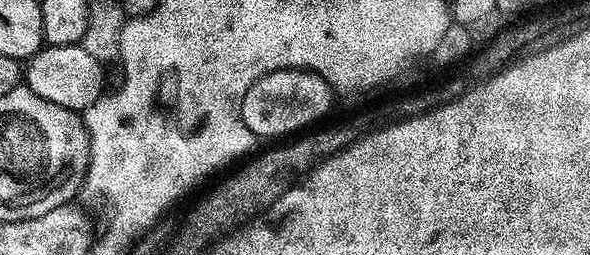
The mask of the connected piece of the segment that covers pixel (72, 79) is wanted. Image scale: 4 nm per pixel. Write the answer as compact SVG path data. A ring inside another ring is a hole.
M45 45L26 66L26 85L38 98L45 98L62 108L83 112L105 93L102 63L79 46Z

